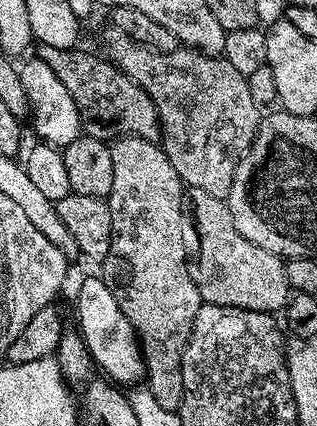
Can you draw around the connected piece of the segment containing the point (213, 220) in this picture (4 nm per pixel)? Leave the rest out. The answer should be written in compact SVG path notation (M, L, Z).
M191 188L190 219L196 222L194 278L201 300L223 307L283 312L290 298L285 260L246 241L246 237L234 229L234 217L227 202L206 193L206 189Z

